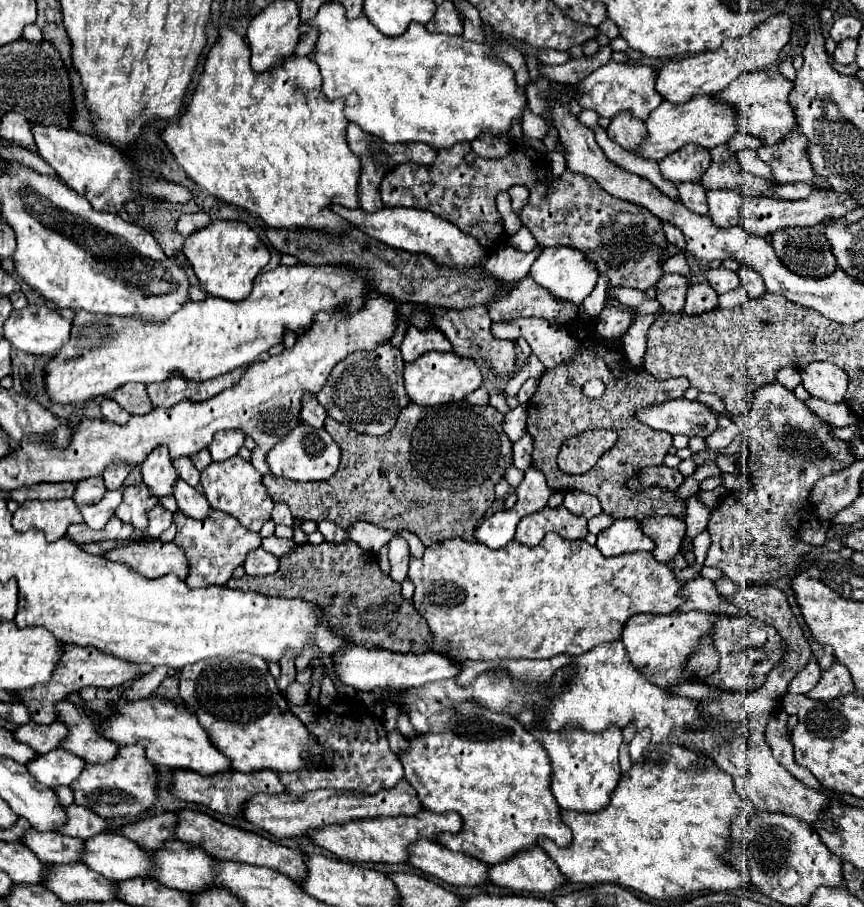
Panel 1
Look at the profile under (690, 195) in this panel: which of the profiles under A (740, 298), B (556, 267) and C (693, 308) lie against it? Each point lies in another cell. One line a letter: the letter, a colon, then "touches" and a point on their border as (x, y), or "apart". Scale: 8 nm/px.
A: apart
B: apart
C: apart

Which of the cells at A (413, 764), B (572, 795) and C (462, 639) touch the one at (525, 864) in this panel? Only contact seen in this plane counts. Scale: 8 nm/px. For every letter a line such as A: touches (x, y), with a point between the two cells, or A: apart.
A: touches (513, 857)
B: apart
C: apart

